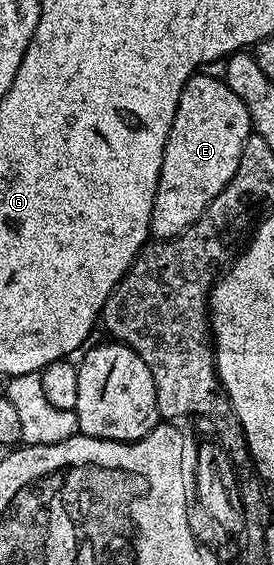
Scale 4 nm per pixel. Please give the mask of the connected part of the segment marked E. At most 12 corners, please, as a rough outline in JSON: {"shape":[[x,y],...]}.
{"shape":[[225,78],[186,82],[150,233],[182,235],[232,181],[250,114]]}

